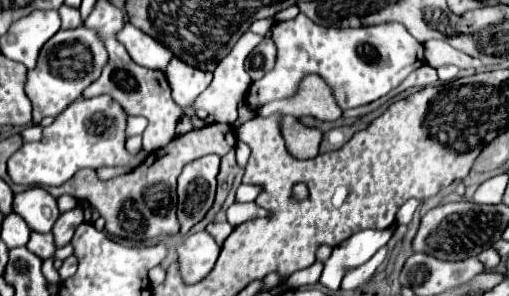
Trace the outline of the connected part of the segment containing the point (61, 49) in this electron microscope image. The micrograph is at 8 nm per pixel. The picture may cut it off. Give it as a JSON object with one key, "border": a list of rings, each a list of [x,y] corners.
{"border":[[[85,25],[77,29],[57,31],[39,53],[39,67],[29,69],[25,93],[33,103],[33,125],[25,127],[21,131],[25,141],[39,141],[43,127],[39,125],[43,117],[57,117],[61,111],[65,111],[77,97],[81,97],[83,89],[89,87],[99,75],[101,69],[107,63],[107,51],[103,47],[103,41],[99,39],[95,29],[89,29]]]}

